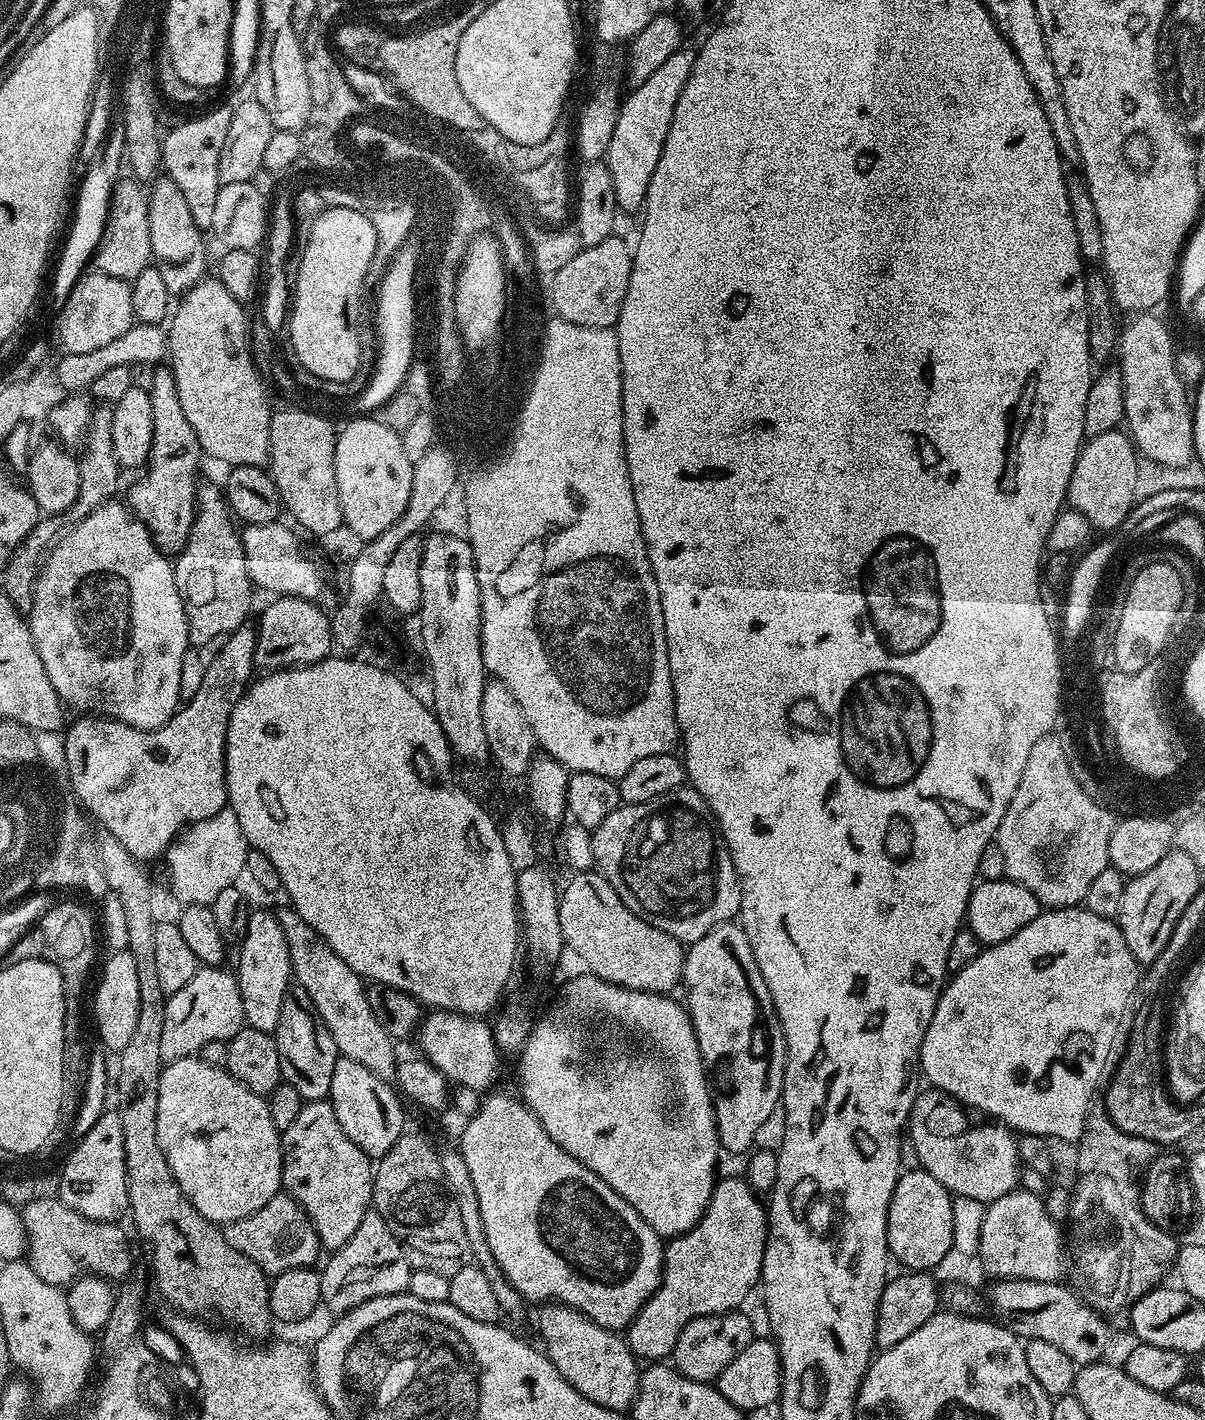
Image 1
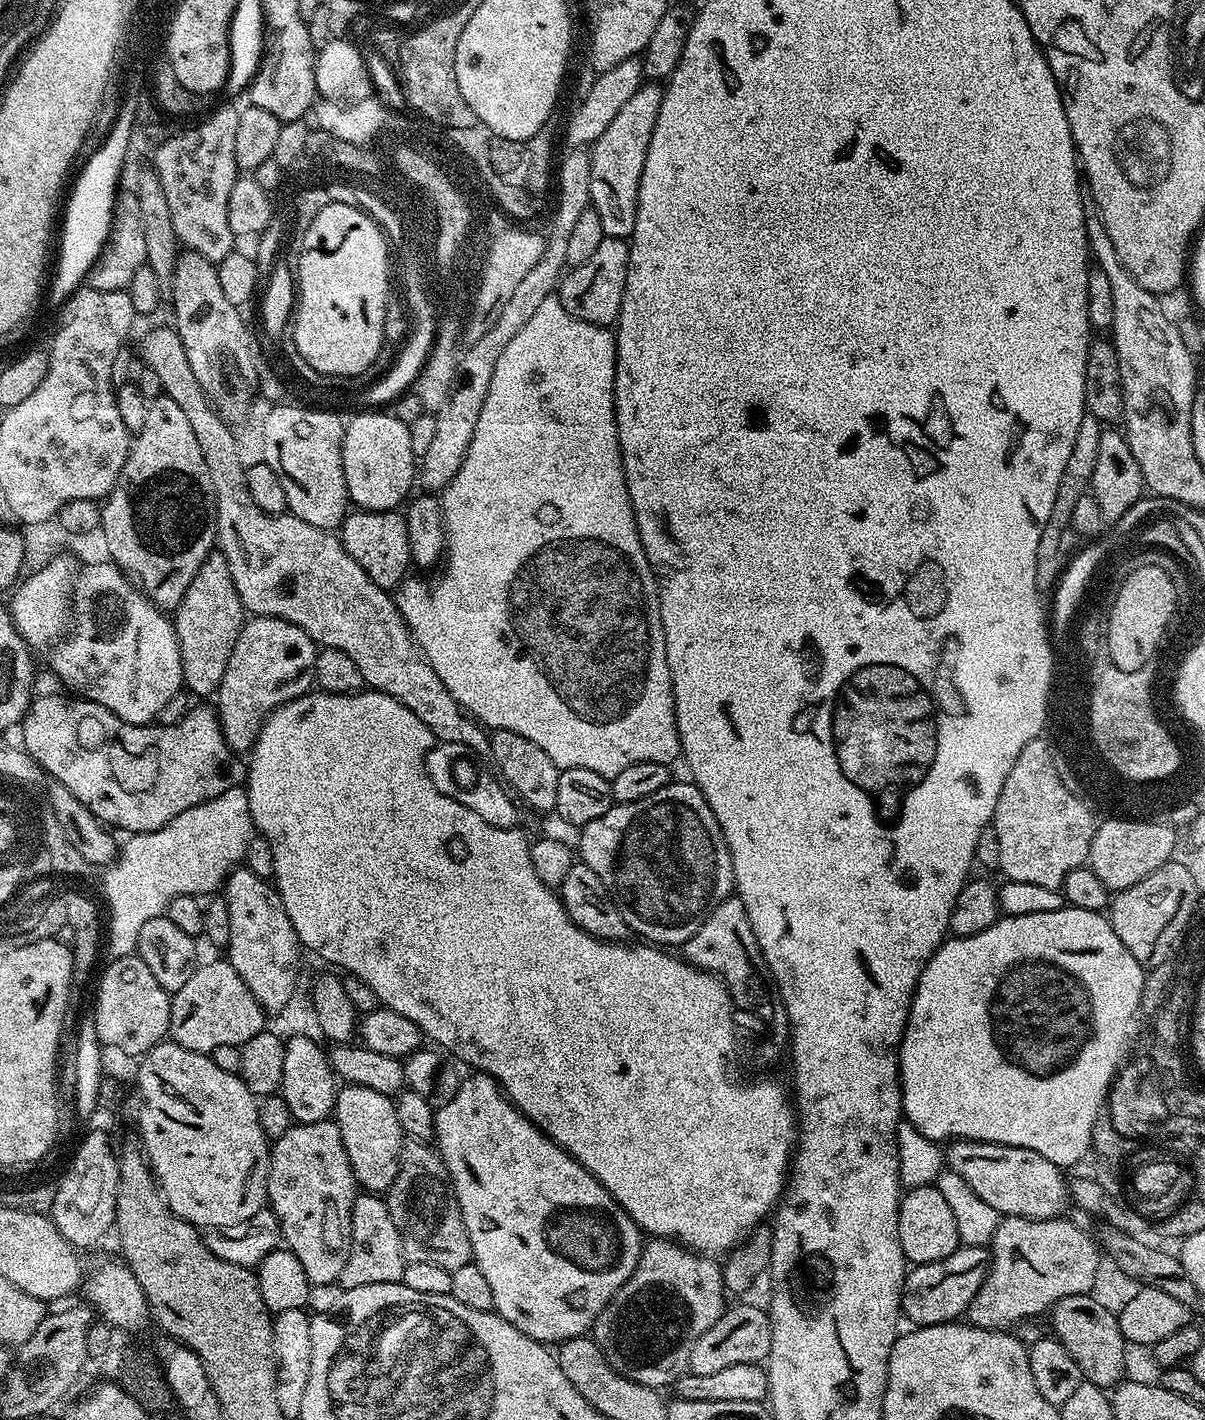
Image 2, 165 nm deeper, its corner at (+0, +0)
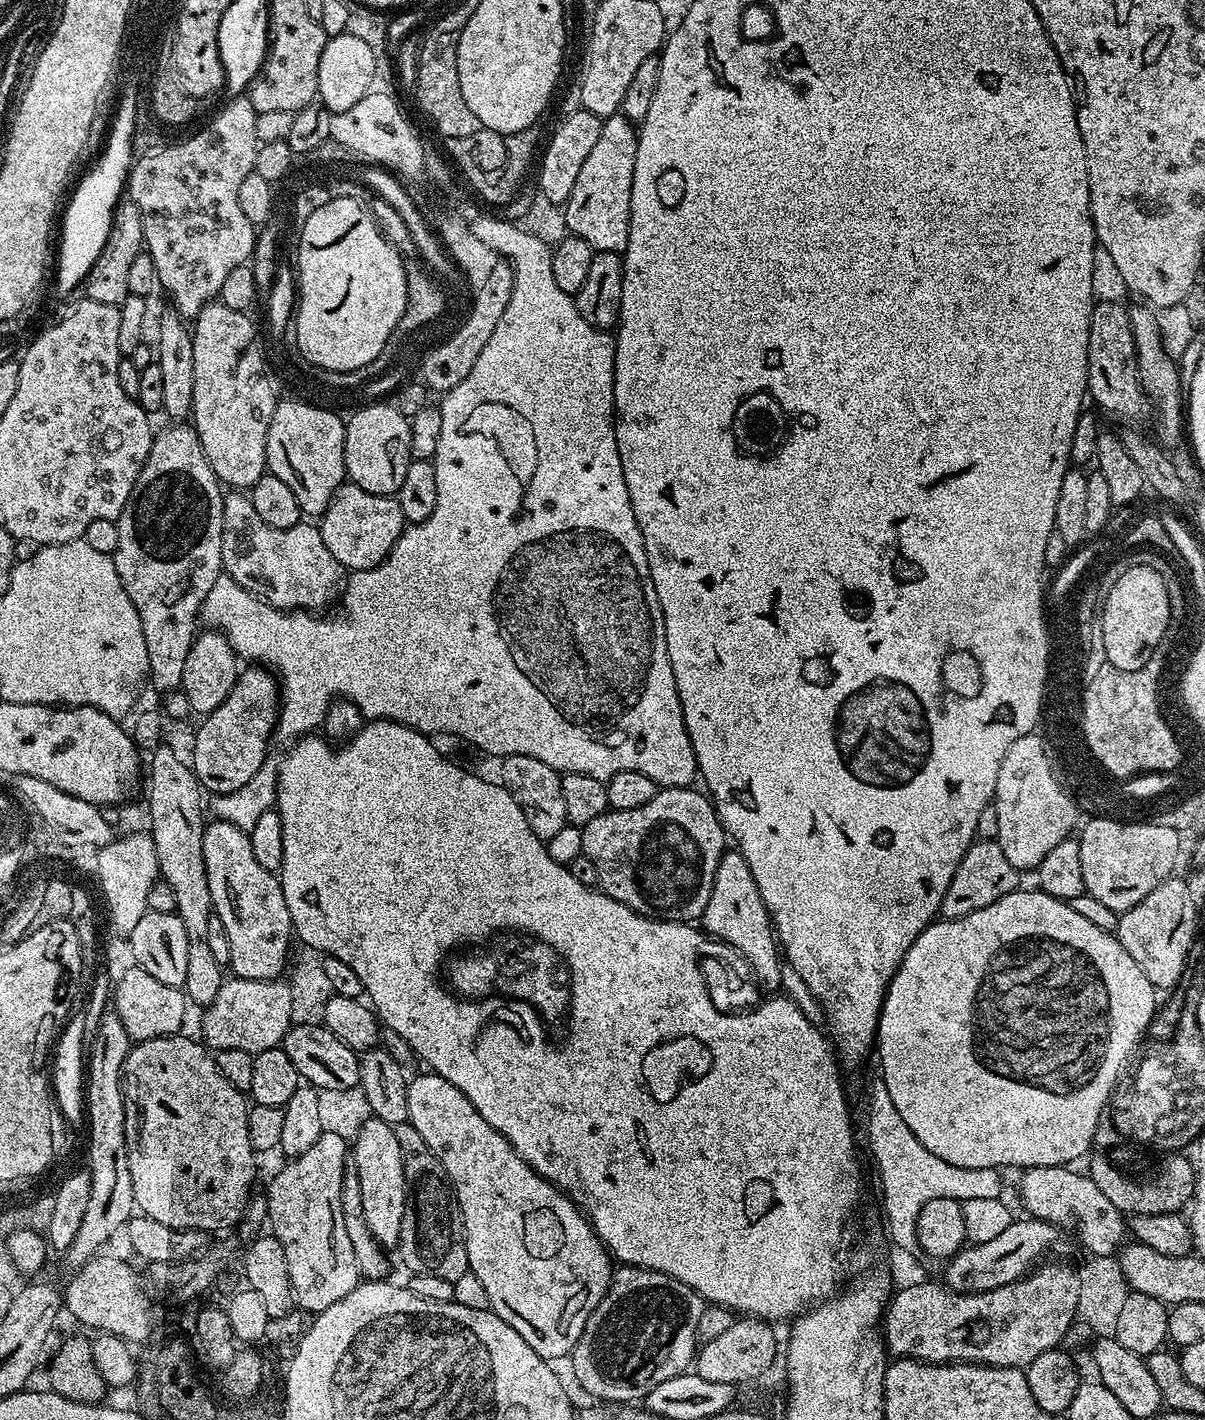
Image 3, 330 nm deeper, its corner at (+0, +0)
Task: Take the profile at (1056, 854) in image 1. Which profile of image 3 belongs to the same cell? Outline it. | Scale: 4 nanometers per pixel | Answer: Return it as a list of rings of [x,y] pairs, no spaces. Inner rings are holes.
[[[1028,732],[1018,738],[1014,746],[1006,750],[1006,758],[1002,758],[994,803],[998,810],[995,841],[1002,854],[1006,854],[1006,862],[1017,870],[1035,870],[1042,858],[1058,846],[1058,842],[1069,839],[1077,831],[1078,805],[1060,785],[1058,778],[1054,778],[1050,758],[1046,758],[1046,746],[1040,741],[1032,741],[1032,735]]]

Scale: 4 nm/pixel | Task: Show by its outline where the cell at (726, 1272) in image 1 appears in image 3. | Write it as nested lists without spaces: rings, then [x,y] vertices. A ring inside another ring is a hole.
[[[617,1267],[602,1302],[598,1302],[590,1314],[570,1353],[572,1372],[581,1390],[589,1392],[596,1400],[613,1400],[616,1404],[624,1404],[627,1400],[640,1402],[646,1392],[666,1382],[666,1378],[689,1371],[698,1351],[698,1317],[705,1306],[706,1301],[690,1290],[690,1286],[678,1282],[678,1278],[670,1278],[649,1268]]]

